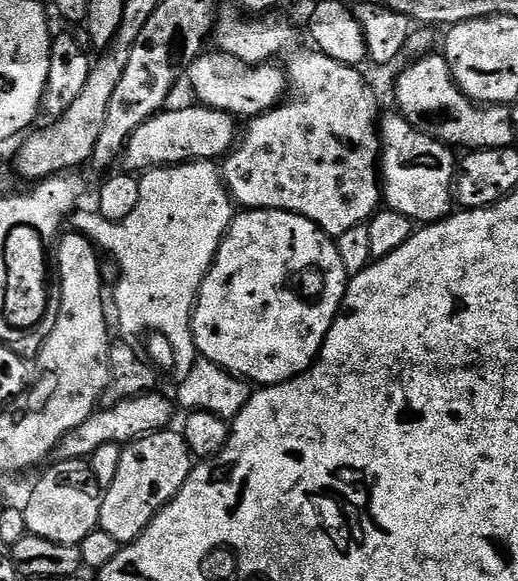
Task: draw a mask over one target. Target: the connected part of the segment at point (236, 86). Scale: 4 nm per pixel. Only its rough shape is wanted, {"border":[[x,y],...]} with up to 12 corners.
{"border":[[203,53],[190,64],[199,104],[235,117],[287,98],[283,68]]}

